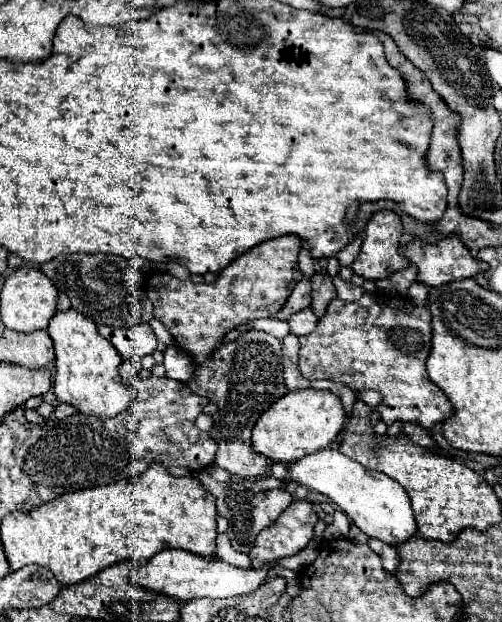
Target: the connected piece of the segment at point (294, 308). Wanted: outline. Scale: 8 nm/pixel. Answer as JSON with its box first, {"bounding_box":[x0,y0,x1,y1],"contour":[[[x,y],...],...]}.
{"bounding_box":[275,277,311,319],"contour":[[[305,277],[305,279],[301,279],[297,285],[295,285],[295,289],[293,289],[293,293],[289,295],[289,299],[287,299],[287,303],[285,303],[285,307],[275,315],[277,319],[287,319],[289,315],[293,315],[293,313],[297,313],[297,311],[301,311],[301,309],[307,309],[309,305],[311,305],[311,281]]]}

